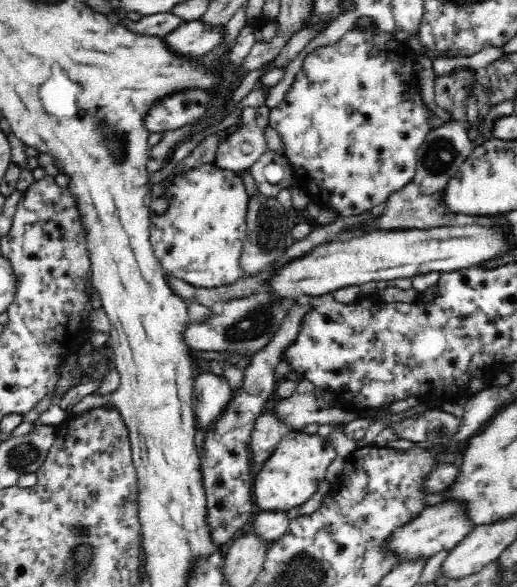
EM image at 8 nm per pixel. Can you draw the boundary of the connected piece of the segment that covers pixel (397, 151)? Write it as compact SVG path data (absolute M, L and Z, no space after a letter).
M376 25L364 28L351 28L336 43L323 45L311 51L304 59L301 70L285 93L284 99L277 107L270 109L268 126L277 130L283 142L283 155L291 164L294 184L302 187L314 200L328 204L338 211L339 215L359 215L365 211L381 208L391 194L404 189L412 181L416 172L417 153L425 136L433 129L431 123L434 116L440 117L444 123L453 119L451 113L441 109L434 100L434 69L428 56L412 52L402 45L397 36L379 30Z

